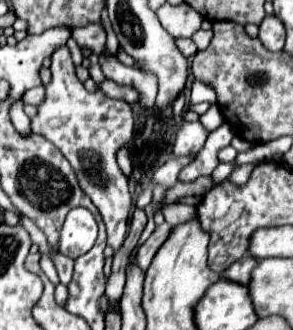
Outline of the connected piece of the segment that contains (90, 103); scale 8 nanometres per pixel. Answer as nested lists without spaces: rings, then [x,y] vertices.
[[[67,45],[53,51],[51,81],[45,85],[45,99],[31,119],[35,135],[51,141],[73,167],[81,189],[91,197],[107,227],[107,245],[119,251],[127,237],[127,219],[131,211],[127,177],[117,165],[117,151],[131,141],[133,109],[129,103],[105,97],[99,88],[90,93],[75,75],[75,65]]]

